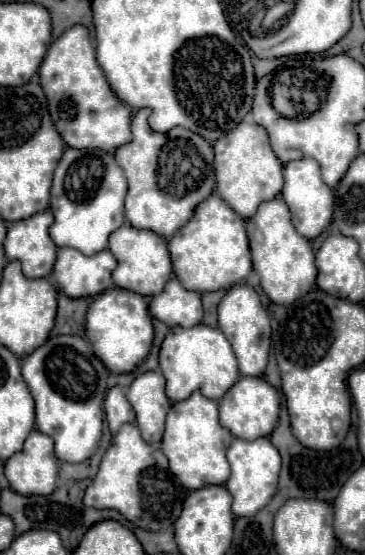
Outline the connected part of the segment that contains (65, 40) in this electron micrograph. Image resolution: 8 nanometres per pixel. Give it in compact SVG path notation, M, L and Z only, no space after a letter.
M75 25L71 29L67 29L57 41L51 43L45 59L43 59L45 67L39 67L39 77L41 77L41 85L45 83L45 97L49 103L49 113L53 117L53 123L59 131L59 135L63 137L63 141L69 147L75 149L103 149L103 151L115 151L119 149L119 145L127 145L127 141L131 141L131 107L125 105L123 101L119 101L115 97L115 93L111 91L103 69L99 67L97 59L95 59L95 47L89 39L89 29L83 25Z

